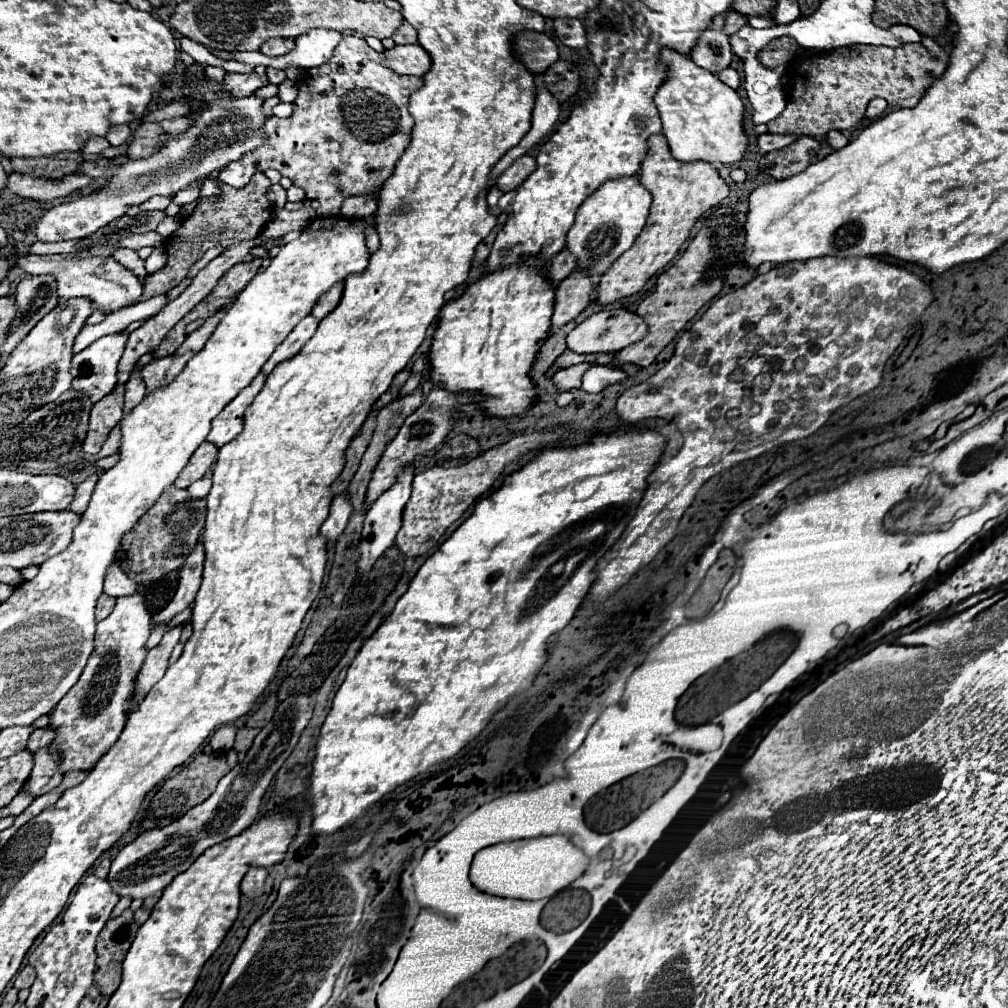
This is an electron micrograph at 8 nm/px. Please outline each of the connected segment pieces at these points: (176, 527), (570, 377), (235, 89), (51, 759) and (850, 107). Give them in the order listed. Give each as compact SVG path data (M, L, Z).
M169 487L169 491L165 491L165 495L161 495L161 499L157 499L157 503L145 513L145 517L139 519L137 527L123 537L119 563L135 583L153 583L169 571L179 569L185 555L189 555L189 551L193 551L193 547L199 543L205 527L207 503L203 503L203 513L171 513L177 503L185 501L193 501L187 489Z
M567 367L567 369L561 369L559 373L555 373L553 379L555 379L555 385L559 389L567 391L567 389L579 387L585 373L587 373L587 367Z
M255 71L249 73L249 75L241 75L241 73L227 73L225 75L225 85L235 97L253 95L259 87L263 87L267 83L269 83L267 75L259 75Z
M43 747L35 753L35 767L33 767L23 791L27 791L33 797L39 797L39 795L45 795L51 789L55 789L61 781L63 781L63 773L57 767L57 755L53 755L53 751L49 751L49 747Z
M921 43L901 47L843 47L835 53L807 51L789 65L789 89L785 111L767 123L769 133L819 137L833 129L849 129L865 117L867 103L875 97L885 99L893 107L913 107L929 89L933 79L941 77L945 63L933 59Z

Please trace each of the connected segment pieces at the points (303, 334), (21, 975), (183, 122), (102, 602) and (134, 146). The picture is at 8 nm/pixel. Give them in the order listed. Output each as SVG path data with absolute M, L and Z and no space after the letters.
M311 315L301 319L297 323L297 327L287 335L287 339L275 349L275 353L269 357L269 361L263 365L263 373L269 375L281 361L291 359L293 355L297 355L301 351L301 347L313 337L313 333L317 331L317 325L319 325L319 321L313 319Z
M27 965L27 967L23 967L23 969L17 973L13 985L15 985L17 989L25 989L25 987L31 987L31 985L33 985L33 979L35 979L35 971L33 971L31 965Z
M178 117L171 120L164 120L159 123L163 131L171 135L181 134L189 128L189 120L185 117Z
M103 593L103 595L99 597L99 601L97 601L97 609L95 609L95 617L97 617L97 621L109 617L111 611L113 611L113 607L115 607L115 597Z
M141 123L137 127L137 131L133 133L125 155L129 159L141 159L141 157L153 155L153 151L157 151L157 147L159 147L161 135L163 135L163 131L159 129L157 123Z

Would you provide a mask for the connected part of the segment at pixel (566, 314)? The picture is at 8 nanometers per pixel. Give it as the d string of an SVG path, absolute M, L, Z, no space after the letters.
M573 271L557 287L557 301L555 301L551 333L555 333L559 327L575 319L589 305L593 285L595 283L589 279L589 275L581 275L581 271Z

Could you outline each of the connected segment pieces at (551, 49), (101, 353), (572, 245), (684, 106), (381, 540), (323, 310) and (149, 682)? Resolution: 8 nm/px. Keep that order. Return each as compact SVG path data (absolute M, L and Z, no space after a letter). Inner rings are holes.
M523 31L515 39L515 57L533 73L541 75L559 59L557 45L553 39L549 39L545 33L535 31Z
M125 331L105 335L83 349L81 355L75 355L71 361L71 375L75 375L73 389L89 391L93 403L109 395L117 385L117 363L127 339Z
M639 175L605 181L603 187L593 191L579 207L575 223L567 233L567 247L579 257L577 269L585 269L593 277L603 275L611 263L633 245L635 237L645 227L651 199L651 193L639 183Z
M663 49L661 59L667 63L667 81L659 87L655 95L655 105L661 113L663 135L669 141L673 157L683 163L739 163L749 149L749 137L743 127L745 105L737 91L721 83L717 75L703 71L691 59L679 55L677 51Z
M405 465L403 471L399 473L397 481L393 483L393 487L389 487L377 501L375 505L367 511L365 515L365 525L363 525L363 539L359 543L359 549L361 549L361 559L359 559L359 575L365 575L371 565L385 553L385 549L389 545L393 545L395 541L395 535L401 527L401 513L403 513L403 507L405 503L409 501L411 497L411 483L413 483L413 475L415 475L415 467L413 465Z
M337 283L337 287L331 287L329 291L325 291L325 295L321 295L321 299L317 301L317 305L313 307L311 315L317 319L327 317L341 301L341 293L343 293L343 283Z
M173 627L163 635L161 643L147 653L147 657L139 669L139 675L135 677L135 691L131 695L131 707L127 709L127 713L131 713L145 699L149 689L165 675L167 661L171 657L173 647L179 643L179 637L181 637L181 627Z

